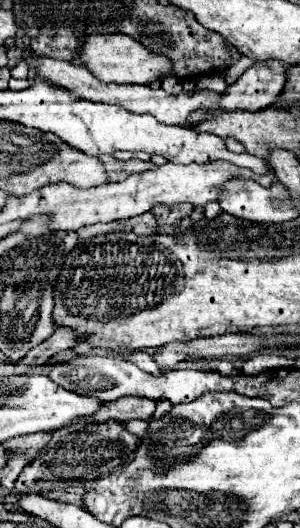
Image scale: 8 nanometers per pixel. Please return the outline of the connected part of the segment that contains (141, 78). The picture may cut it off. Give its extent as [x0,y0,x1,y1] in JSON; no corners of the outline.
[80,33,172,83]

